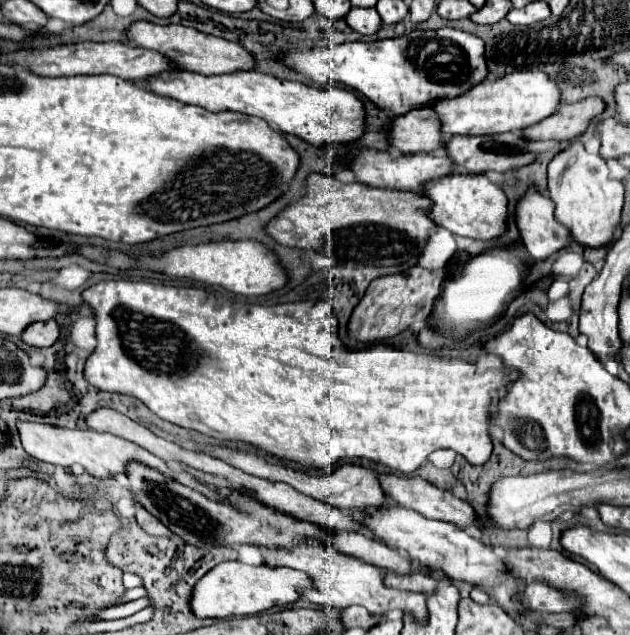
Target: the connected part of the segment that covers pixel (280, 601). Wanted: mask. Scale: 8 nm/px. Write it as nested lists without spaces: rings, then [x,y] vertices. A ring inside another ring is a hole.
[[[226,561],[208,571],[194,587],[190,597],[190,609],[198,619],[228,619],[246,617],[268,611],[276,605],[288,605],[300,599],[300,591],[310,587],[312,581],[296,569],[270,569],[266,565],[250,567],[240,561]]]

